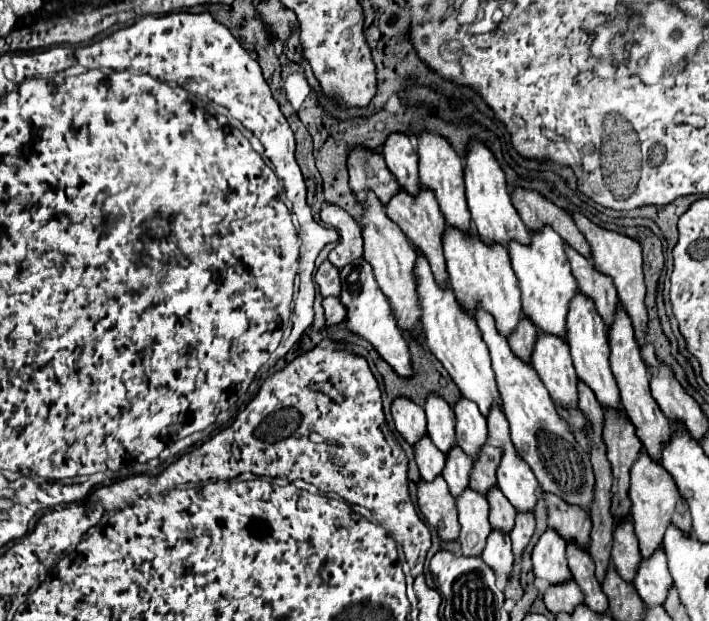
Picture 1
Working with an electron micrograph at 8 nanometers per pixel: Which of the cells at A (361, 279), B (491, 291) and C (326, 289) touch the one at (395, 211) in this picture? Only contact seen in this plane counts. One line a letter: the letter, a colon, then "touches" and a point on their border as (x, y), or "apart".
A: apart
B: touches (443, 253)
C: apart

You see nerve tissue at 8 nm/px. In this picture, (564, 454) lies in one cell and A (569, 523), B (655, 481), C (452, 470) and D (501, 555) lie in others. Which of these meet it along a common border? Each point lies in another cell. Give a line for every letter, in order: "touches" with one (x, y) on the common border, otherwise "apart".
A: touches (564, 499)
B: apart
C: apart
D: apart

